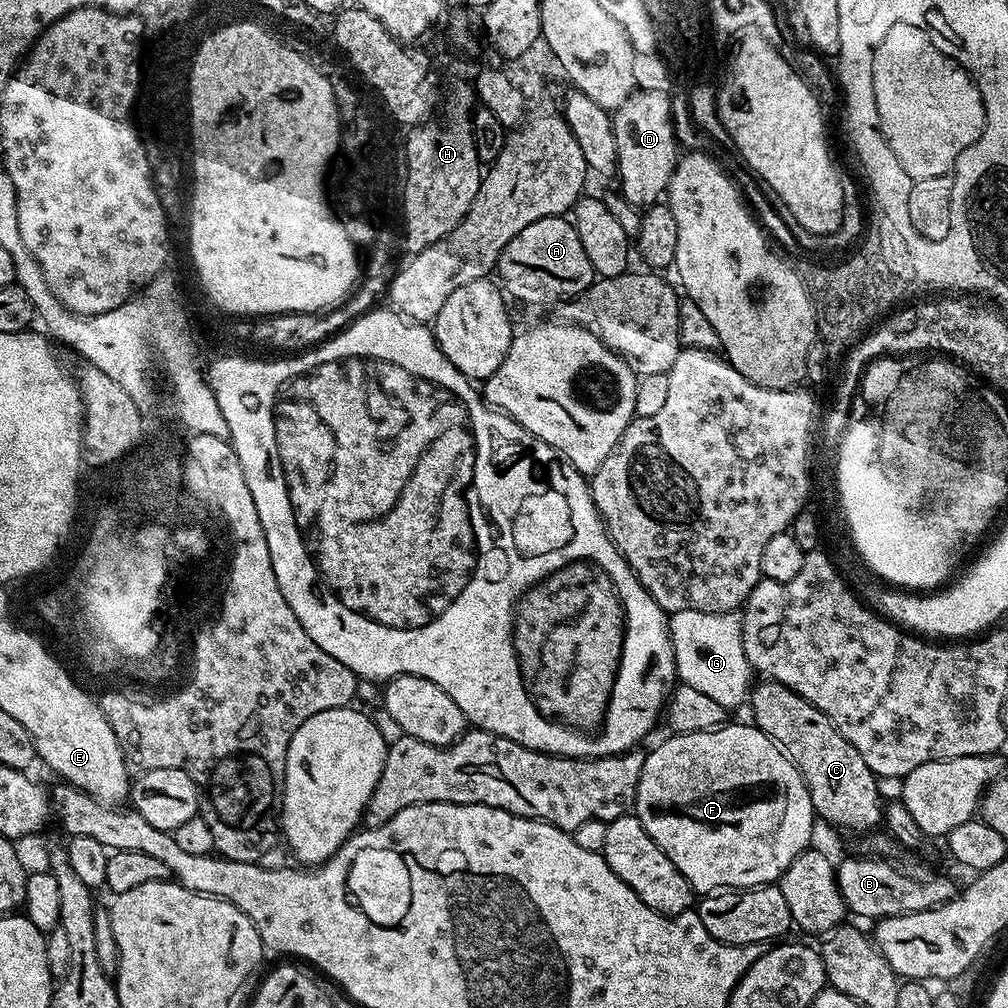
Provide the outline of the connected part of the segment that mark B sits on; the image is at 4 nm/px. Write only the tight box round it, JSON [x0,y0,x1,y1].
[836,857,956,920]

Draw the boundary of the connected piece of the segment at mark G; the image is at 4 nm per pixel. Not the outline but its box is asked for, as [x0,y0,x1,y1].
[668,608,750,710]

